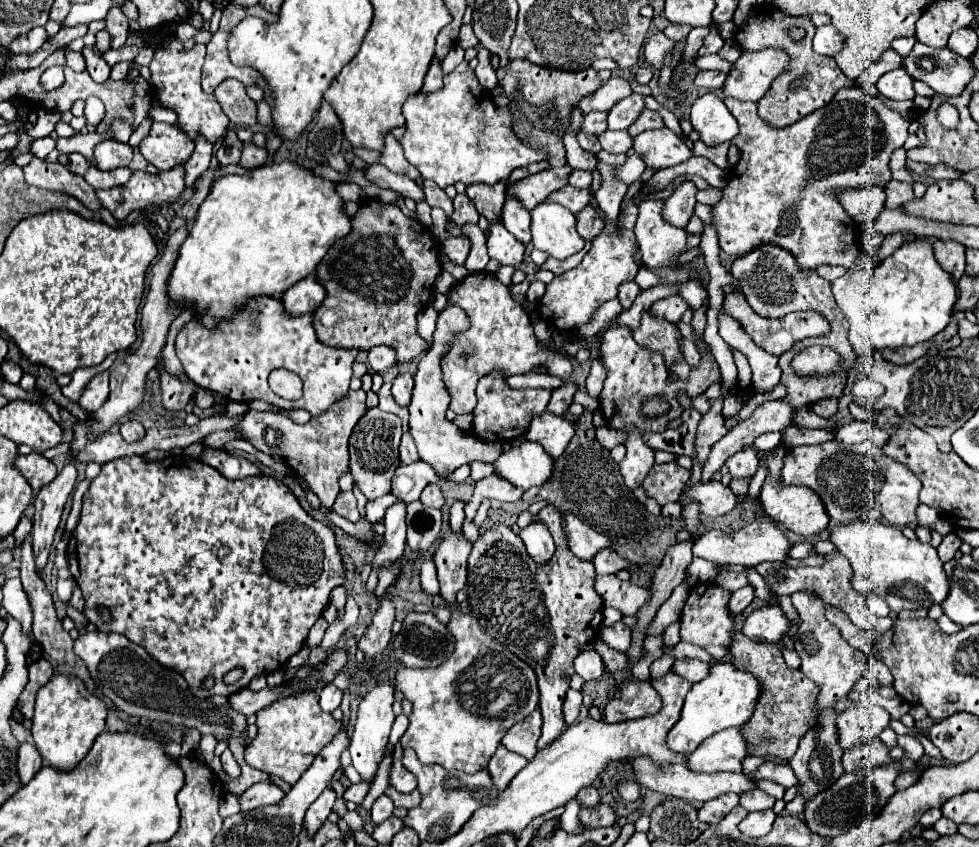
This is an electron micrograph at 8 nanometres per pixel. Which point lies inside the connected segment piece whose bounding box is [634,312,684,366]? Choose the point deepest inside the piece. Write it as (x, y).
(662, 336)

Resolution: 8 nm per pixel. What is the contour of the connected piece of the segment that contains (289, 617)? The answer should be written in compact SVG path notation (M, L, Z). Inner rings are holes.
M170 454L170 458L164 458L160 462L146 462L142 456L130 456L130 458L118 458L102 464L102 472L92 480L90 490L84 494L82 516L76 530L70 536L66 554L68 554L70 572L84 592L84 600L86 600L84 616L90 622L94 622L100 632L118 632L118 634L124 634L134 644L142 644L150 652L150 656L156 658L156 662L180 672L188 682L190 692L196 698L208 698L214 694L230 696L246 688L252 678L280 670L290 656L302 650L310 628L314 626L314 622L318 620L318 616L322 614L324 606L330 600L332 588L344 584L344 568L334 542L334 532L326 524L308 516L302 510L298 498L290 492L290 488L284 482L272 476L250 476L242 480L226 480L216 468L200 462L198 458L190 458L184 454ZM100 604L108 606L114 616L114 622L110 626L104 626L104 622L96 612ZM236 666L244 668L246 674L236 684L226 686L222 682L222 676ZM206 676L212 676L216 684L210 690L200 690L200 684Z

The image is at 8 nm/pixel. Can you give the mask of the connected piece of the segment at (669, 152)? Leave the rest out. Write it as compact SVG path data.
M670 128L646 130L634 138L634 152L644 160L648 170L662 170L692 158L692 148Z

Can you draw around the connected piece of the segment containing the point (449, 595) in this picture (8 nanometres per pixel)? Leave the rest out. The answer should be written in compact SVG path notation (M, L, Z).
M452 532L440 542L434 552L434 564L438 568L438 581L442 598L454 606L456 592L465 588L468 574L468 554L472 544L464 540L464 536L454 536Z

